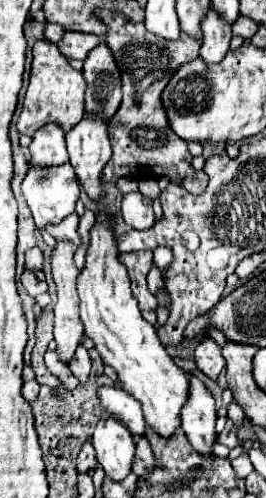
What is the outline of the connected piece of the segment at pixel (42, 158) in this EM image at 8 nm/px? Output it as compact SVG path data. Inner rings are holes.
M59 123L43 125L35 135L31 149L29 165L47 167L47 165L63 165L69 161L67 145L65 145L65 131Z

